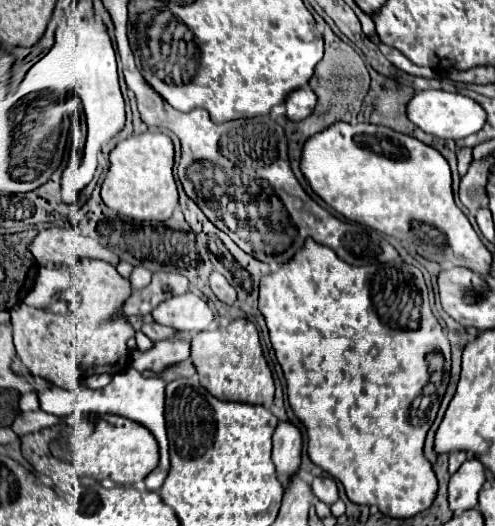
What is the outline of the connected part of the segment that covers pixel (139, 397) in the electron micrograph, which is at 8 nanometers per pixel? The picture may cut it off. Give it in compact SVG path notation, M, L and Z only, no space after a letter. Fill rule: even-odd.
M127 368L125 372L115 374L111 384L105 386L103 390L91 390L87 386L81 386L77 390L75 410L83 412L83 414L117 414L117 416L141 422L159 440L161 460L159 460L157 468L153 472L149 472L149 476L145 478L147 490L159 492L161 484L165 482L165 478L169 474L169 452L167 452L169 442L167 442L167 430L165 430L165 418L163 418L163 410L165 410L165 382L161 378L157 378L157 376L143 378L137 370Z

